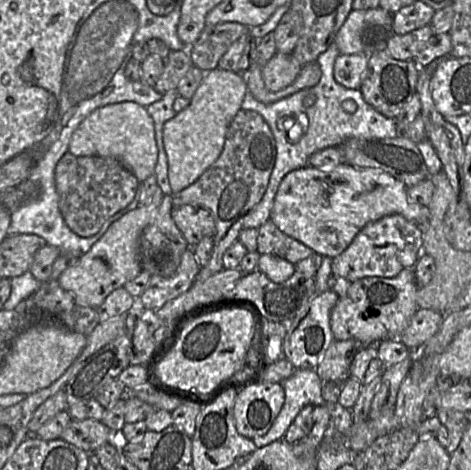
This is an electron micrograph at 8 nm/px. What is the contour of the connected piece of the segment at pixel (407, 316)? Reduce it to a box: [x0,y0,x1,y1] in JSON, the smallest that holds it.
[330,268,419,347]

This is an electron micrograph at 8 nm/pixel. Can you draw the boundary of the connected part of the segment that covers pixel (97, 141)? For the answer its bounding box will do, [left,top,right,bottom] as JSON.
[68,101,158,183]

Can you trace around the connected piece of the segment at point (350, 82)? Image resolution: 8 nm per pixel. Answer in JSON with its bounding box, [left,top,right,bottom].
[333,54,369,89]

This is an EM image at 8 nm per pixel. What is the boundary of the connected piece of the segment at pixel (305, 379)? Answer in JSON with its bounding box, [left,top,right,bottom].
[252,368,326,448]

